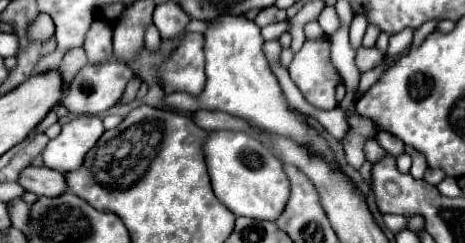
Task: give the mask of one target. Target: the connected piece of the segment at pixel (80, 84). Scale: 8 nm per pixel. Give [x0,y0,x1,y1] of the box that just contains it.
[63,61,133,115]

